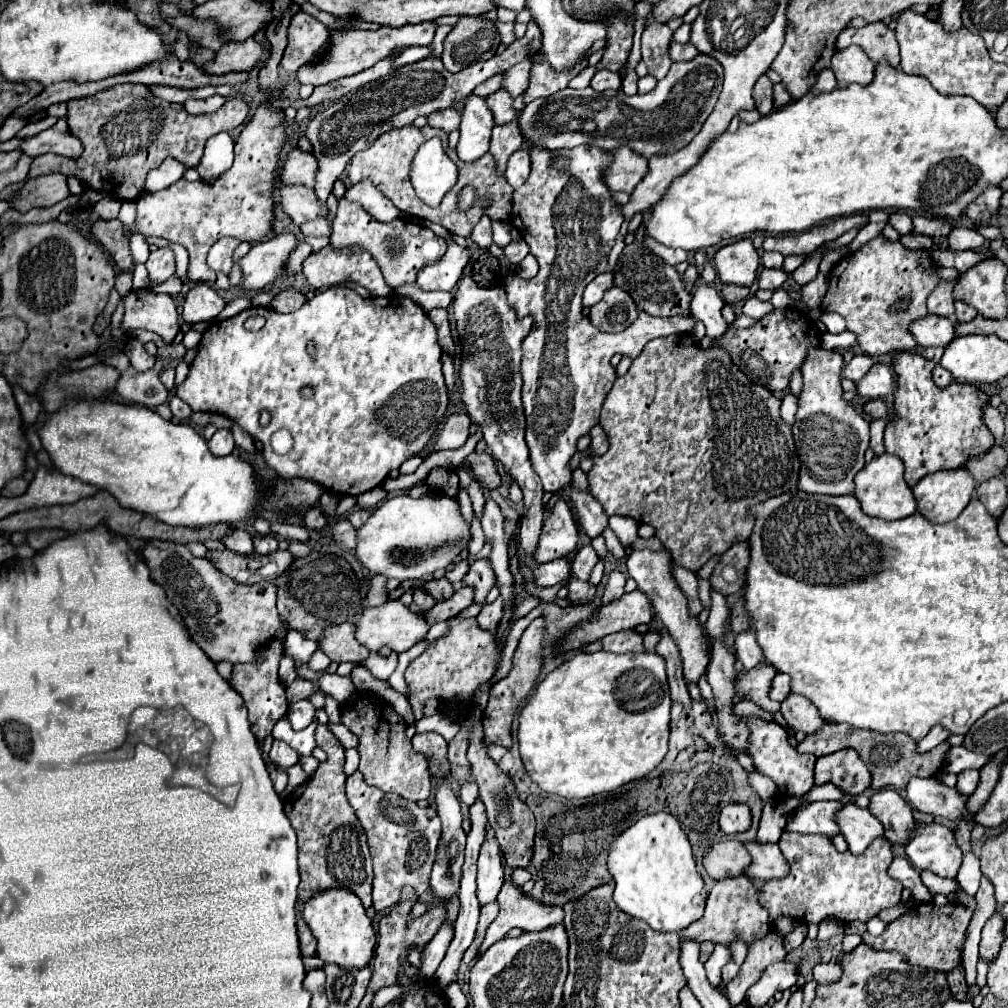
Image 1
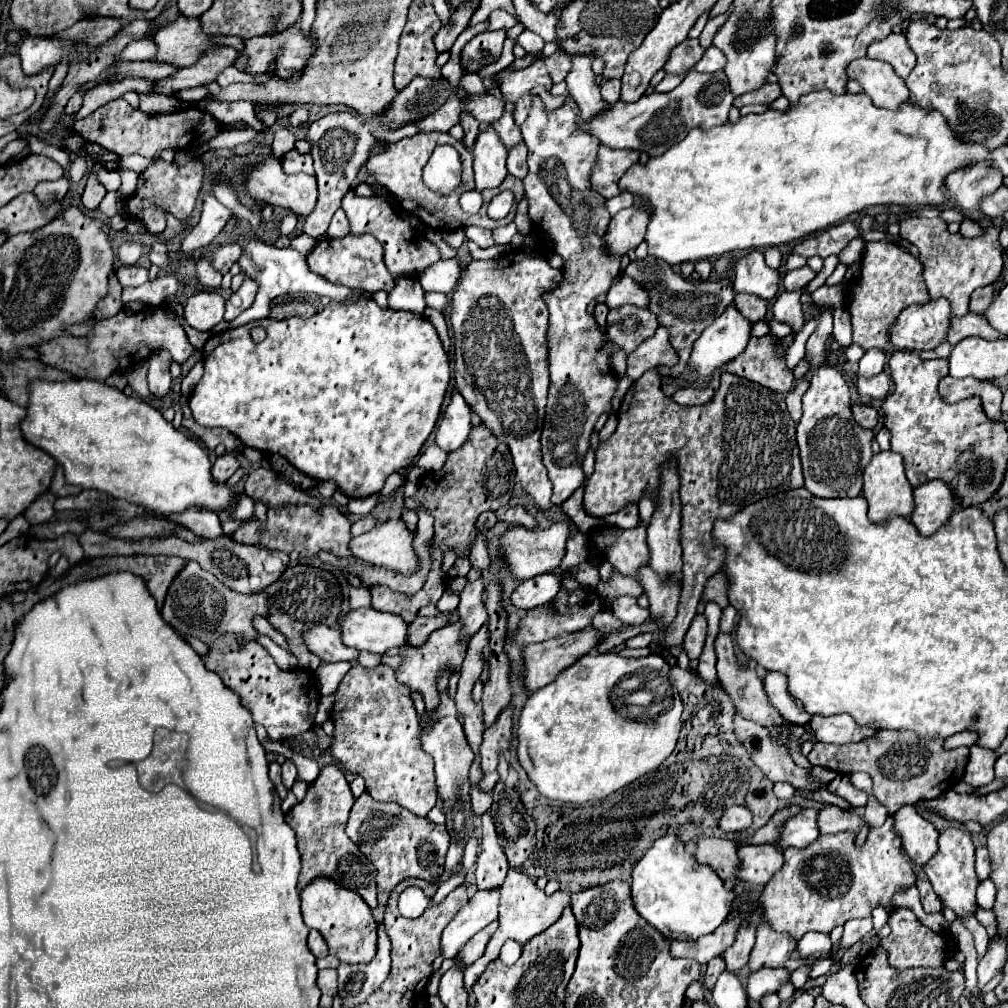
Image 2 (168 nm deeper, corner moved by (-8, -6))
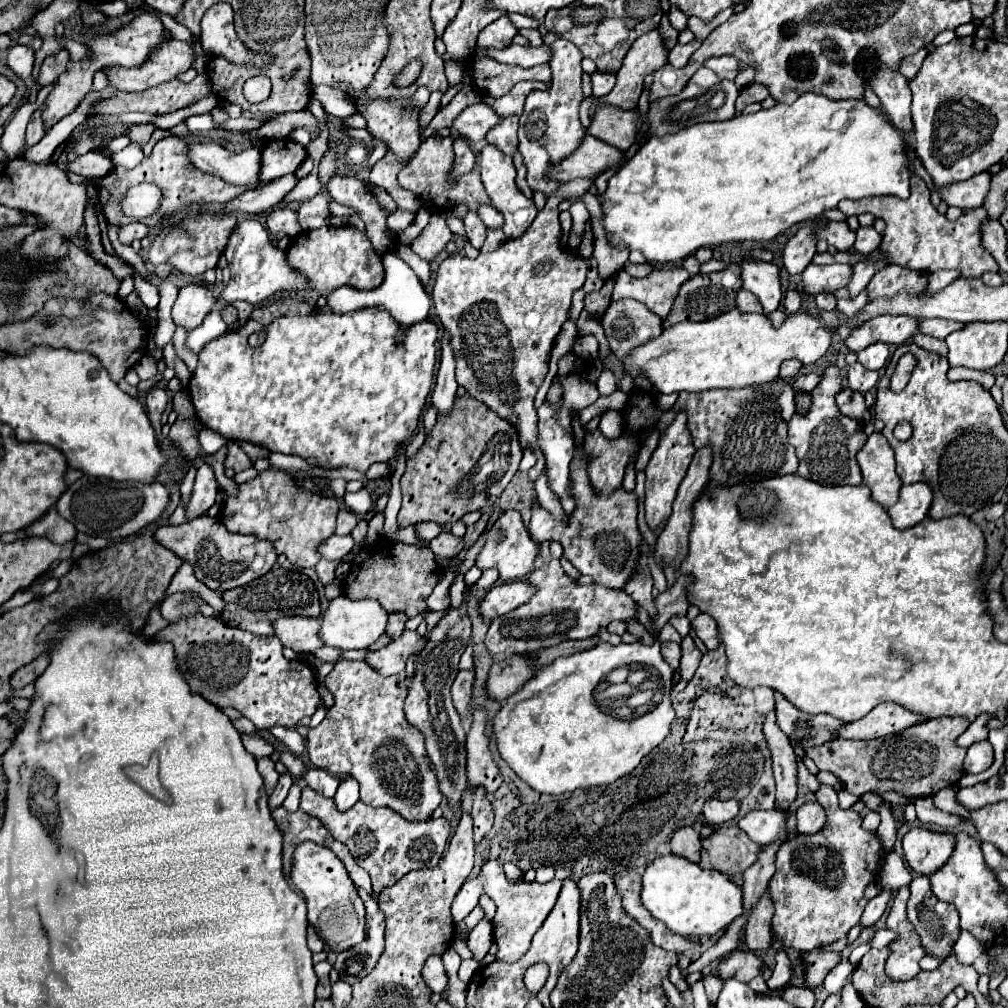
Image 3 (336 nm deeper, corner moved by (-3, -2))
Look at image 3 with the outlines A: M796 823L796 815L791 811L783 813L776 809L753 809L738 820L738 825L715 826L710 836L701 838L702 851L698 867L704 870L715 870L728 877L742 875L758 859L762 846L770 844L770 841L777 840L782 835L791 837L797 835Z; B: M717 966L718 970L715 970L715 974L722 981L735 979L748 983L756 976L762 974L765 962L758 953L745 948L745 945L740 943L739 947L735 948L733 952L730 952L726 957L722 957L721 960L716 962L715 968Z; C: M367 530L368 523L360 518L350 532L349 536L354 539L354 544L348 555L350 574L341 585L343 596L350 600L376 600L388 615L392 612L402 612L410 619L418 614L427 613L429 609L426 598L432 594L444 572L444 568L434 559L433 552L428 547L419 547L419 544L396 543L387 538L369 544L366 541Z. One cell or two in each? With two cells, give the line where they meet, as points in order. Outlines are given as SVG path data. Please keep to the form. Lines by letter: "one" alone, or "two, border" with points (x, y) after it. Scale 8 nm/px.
A: two, border (736, 825), (755, 843), (761, 846)
B: one
C: one

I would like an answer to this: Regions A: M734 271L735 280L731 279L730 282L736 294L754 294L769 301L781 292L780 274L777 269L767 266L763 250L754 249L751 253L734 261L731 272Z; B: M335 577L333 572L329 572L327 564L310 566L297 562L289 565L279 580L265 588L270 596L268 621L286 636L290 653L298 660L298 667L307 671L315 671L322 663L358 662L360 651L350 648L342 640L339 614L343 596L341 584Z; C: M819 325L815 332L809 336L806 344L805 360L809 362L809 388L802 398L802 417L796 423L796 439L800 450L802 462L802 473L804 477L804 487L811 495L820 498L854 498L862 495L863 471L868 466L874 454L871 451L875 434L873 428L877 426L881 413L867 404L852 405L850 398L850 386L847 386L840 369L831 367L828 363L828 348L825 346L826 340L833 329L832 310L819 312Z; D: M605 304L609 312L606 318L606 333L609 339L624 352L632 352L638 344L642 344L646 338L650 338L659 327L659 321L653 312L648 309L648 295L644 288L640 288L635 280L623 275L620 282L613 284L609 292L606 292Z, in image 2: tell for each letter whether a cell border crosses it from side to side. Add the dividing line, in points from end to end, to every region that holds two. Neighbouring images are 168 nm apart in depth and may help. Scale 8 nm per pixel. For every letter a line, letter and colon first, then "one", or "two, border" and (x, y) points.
A: one
B: two, border (338, 625), (329, 626), (322, 623), (313, 625), (303, 634), (306, 647), (322, 662)
C: two, border (852, 405), (850, 408), (852, 417), (863, 427), (872, 429)
D: two, border (647, 307), (633, 303), (624, 303), (610, 309)

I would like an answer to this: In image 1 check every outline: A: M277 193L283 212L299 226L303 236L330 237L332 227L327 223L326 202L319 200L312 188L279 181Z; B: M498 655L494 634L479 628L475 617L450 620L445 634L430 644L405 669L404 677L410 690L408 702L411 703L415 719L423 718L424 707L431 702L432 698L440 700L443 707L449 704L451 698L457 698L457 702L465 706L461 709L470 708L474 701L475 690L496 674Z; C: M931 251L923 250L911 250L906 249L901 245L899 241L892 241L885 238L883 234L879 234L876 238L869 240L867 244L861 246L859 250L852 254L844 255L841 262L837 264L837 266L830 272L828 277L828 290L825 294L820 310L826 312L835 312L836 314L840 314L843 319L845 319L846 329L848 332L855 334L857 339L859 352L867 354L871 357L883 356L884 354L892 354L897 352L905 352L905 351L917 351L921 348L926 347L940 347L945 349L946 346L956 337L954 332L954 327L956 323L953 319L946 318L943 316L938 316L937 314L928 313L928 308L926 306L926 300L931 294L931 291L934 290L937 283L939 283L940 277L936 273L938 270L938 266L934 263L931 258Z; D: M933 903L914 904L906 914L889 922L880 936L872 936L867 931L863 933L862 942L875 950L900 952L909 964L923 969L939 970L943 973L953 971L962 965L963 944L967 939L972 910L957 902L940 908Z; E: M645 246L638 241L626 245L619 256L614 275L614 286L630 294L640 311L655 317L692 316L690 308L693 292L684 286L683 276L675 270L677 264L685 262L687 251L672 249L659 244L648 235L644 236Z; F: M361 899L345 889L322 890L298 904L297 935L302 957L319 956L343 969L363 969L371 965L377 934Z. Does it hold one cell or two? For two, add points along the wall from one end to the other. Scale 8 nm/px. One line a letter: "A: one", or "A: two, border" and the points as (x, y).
A: two, border (325, 217), (320, 216), (314, 220), (305, 221), (299, 227)
B: one
C: two, border (927, 313), (916, 318), (908, 326), (908, 331), (919, 348)
D: one
E: two, border (645, 246), (660, 256), (674, 267)
F: two, border (298, 916), (306, 923), (316, 940), (316, 954)

